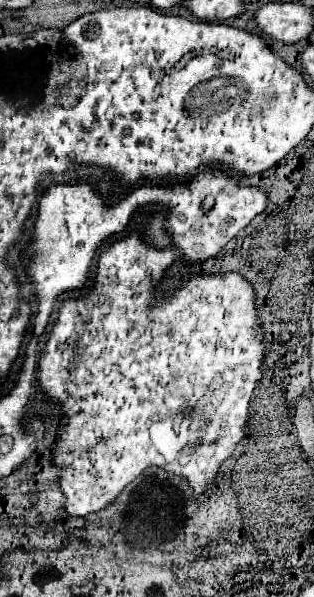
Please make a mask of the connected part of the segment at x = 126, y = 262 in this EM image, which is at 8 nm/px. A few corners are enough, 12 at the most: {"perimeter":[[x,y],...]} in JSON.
{"perimeter":[[138,228],[63,300],[37,384],[69,420],[69,516],[165,466],[149,426],[203,388],[201,496],[245,436],[267,348],[253,284]]}

